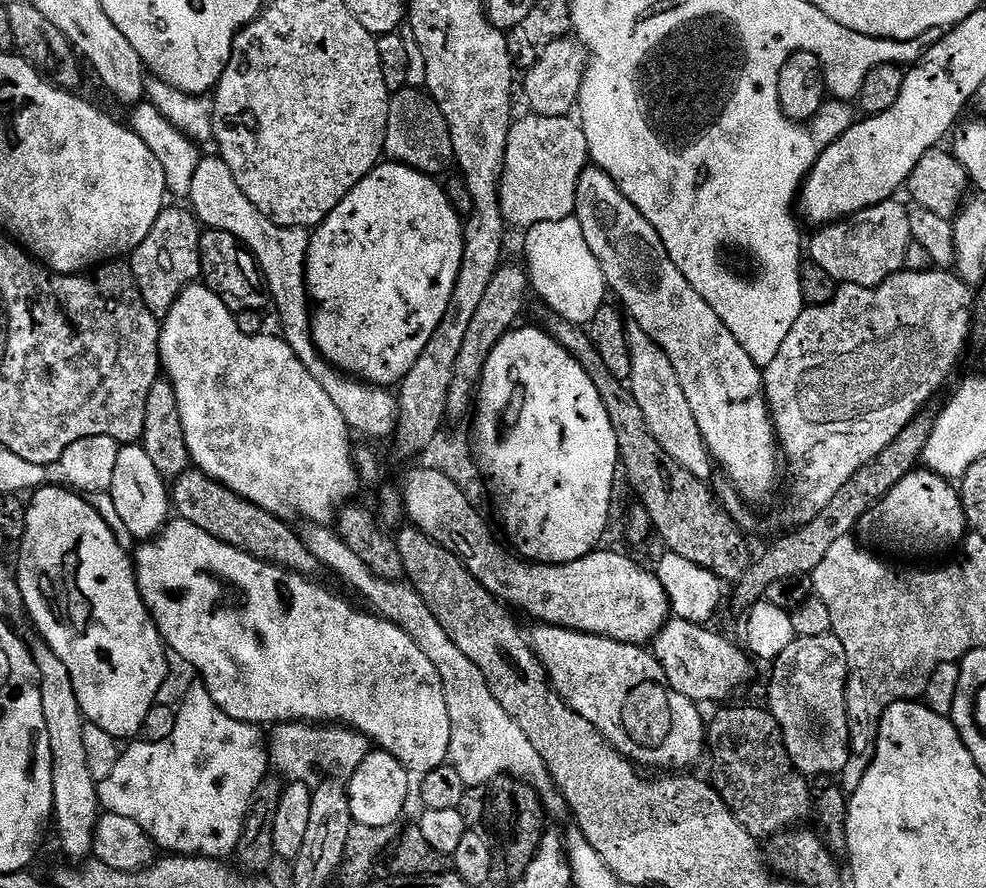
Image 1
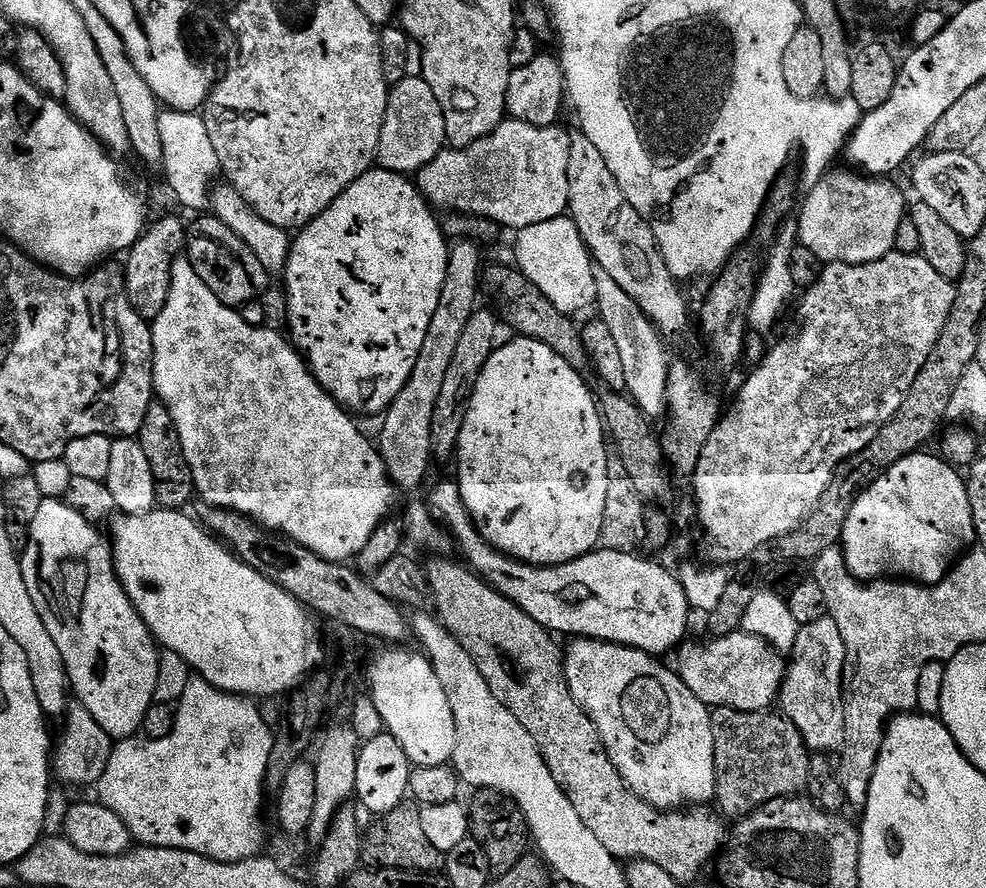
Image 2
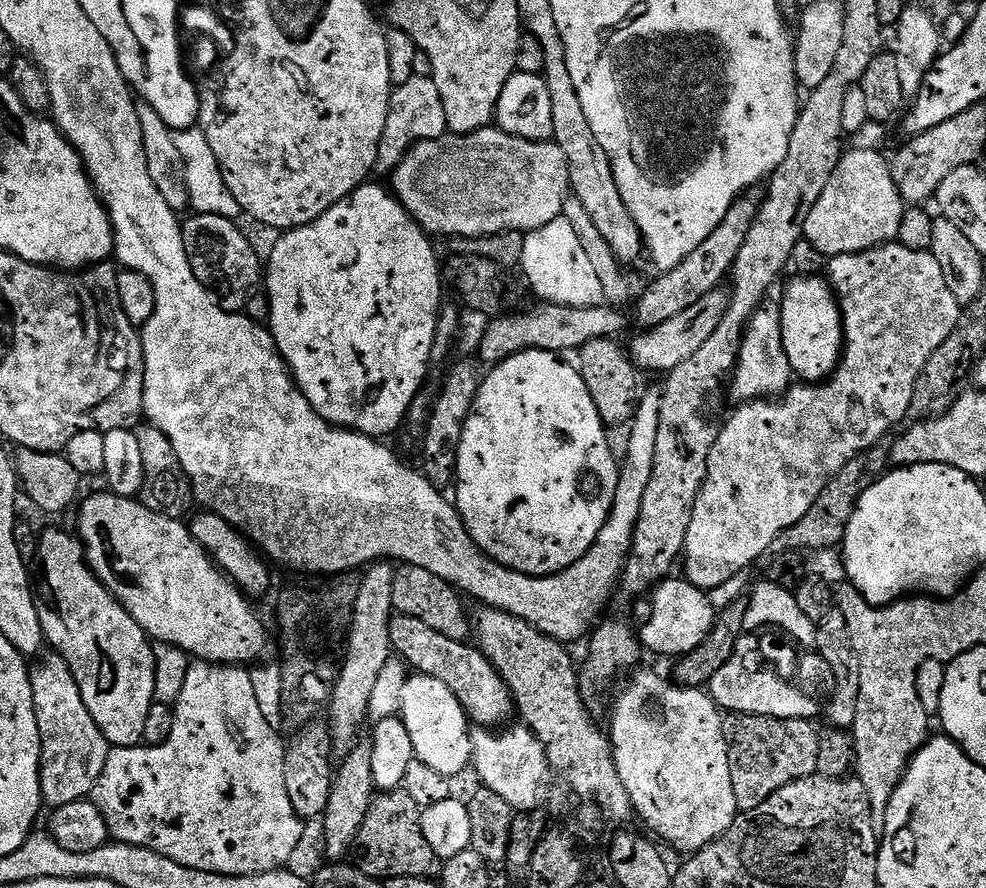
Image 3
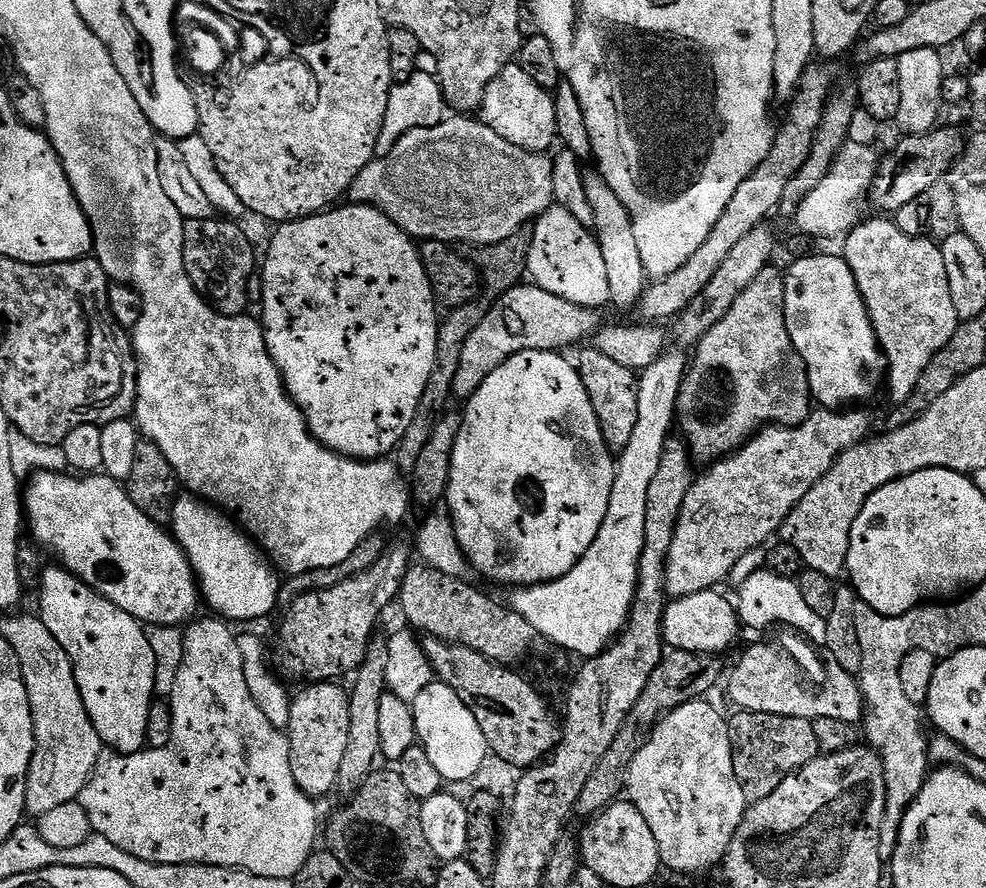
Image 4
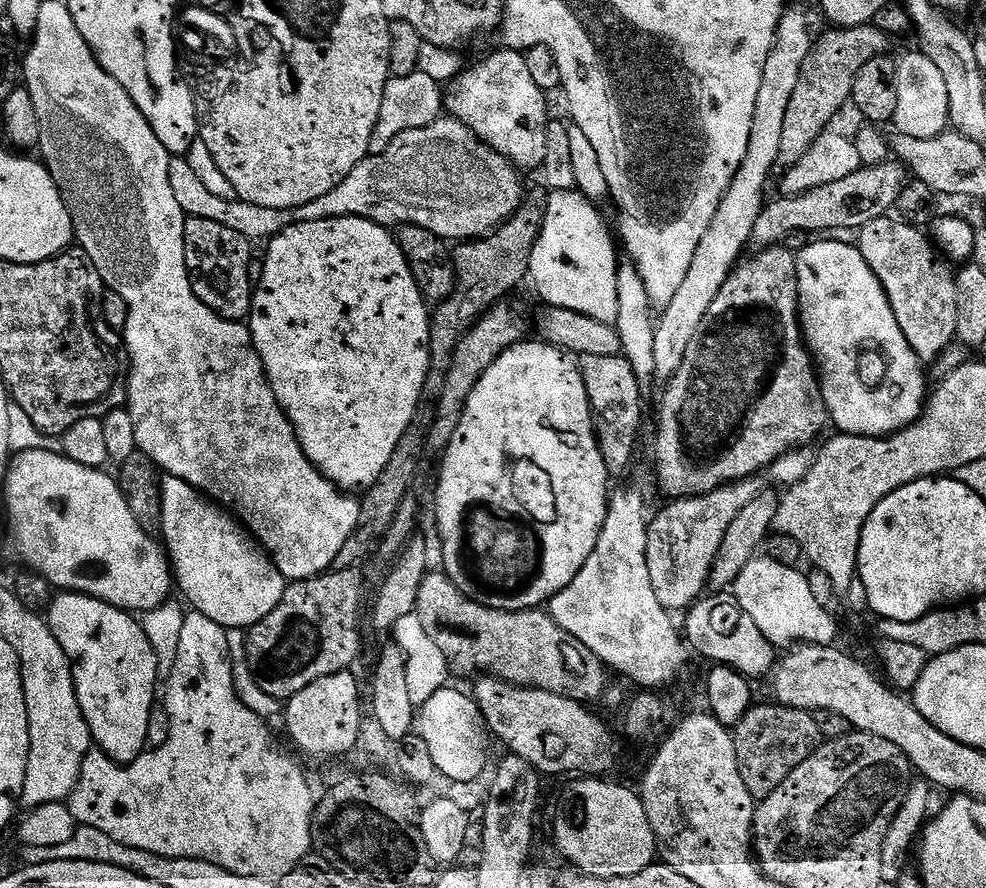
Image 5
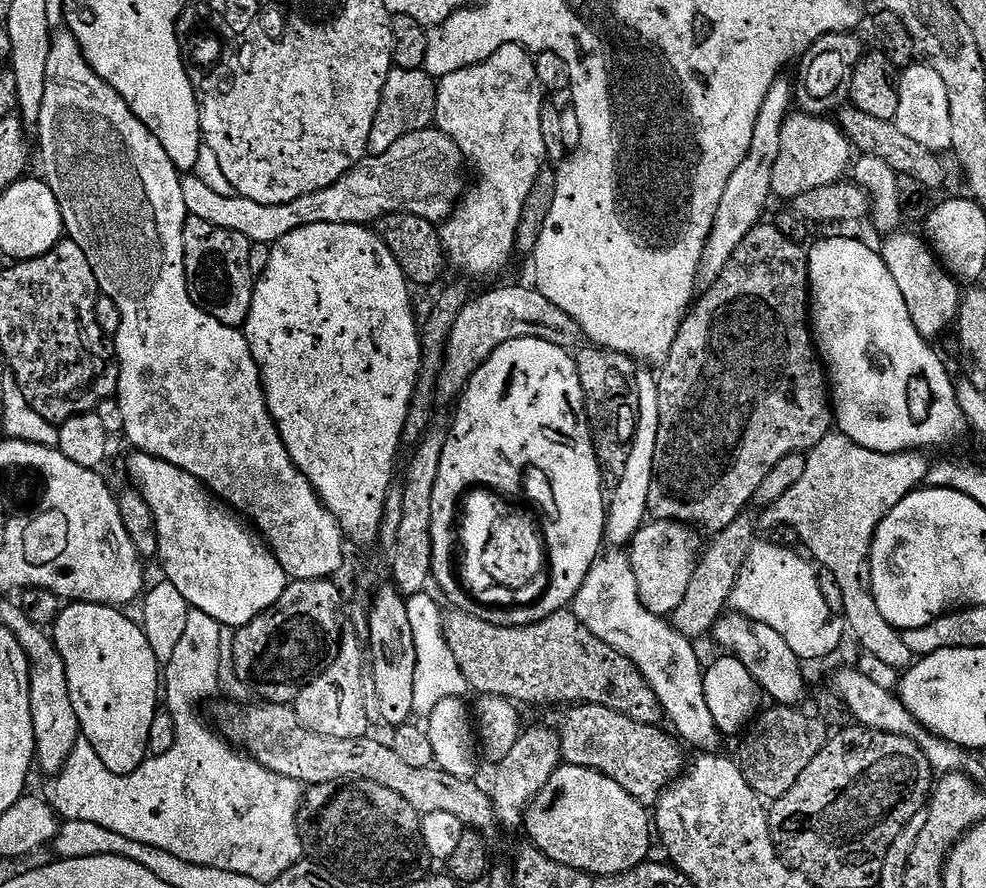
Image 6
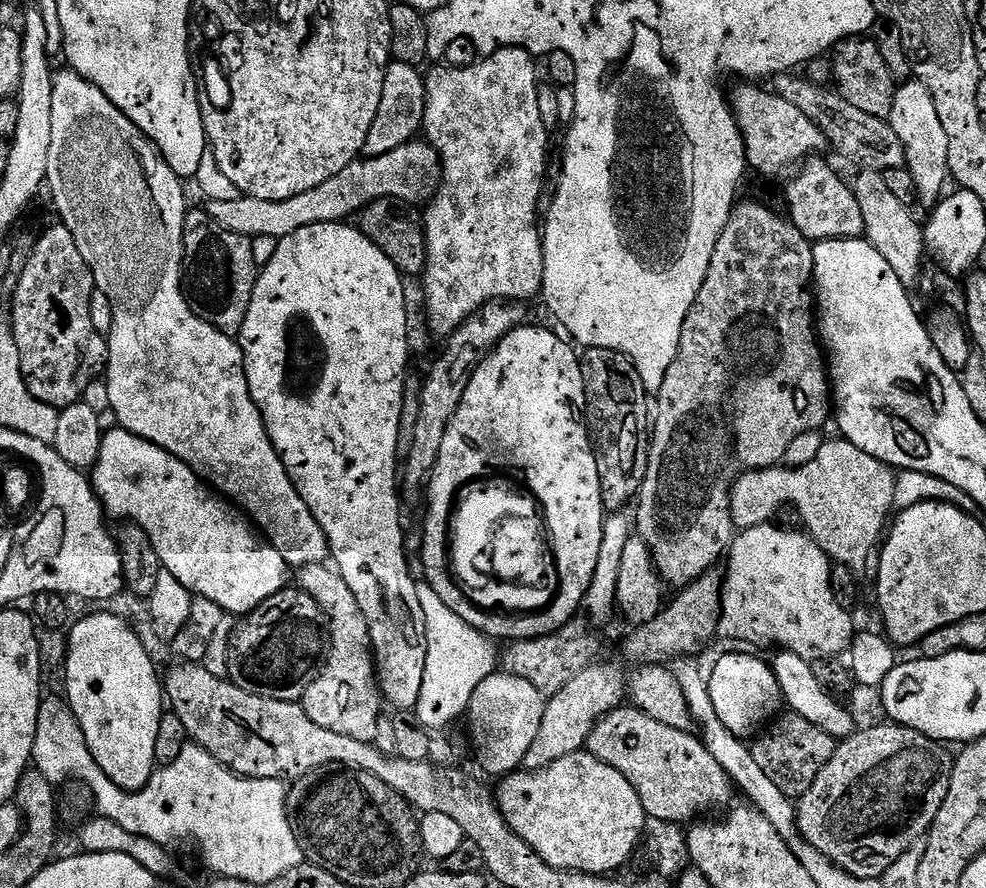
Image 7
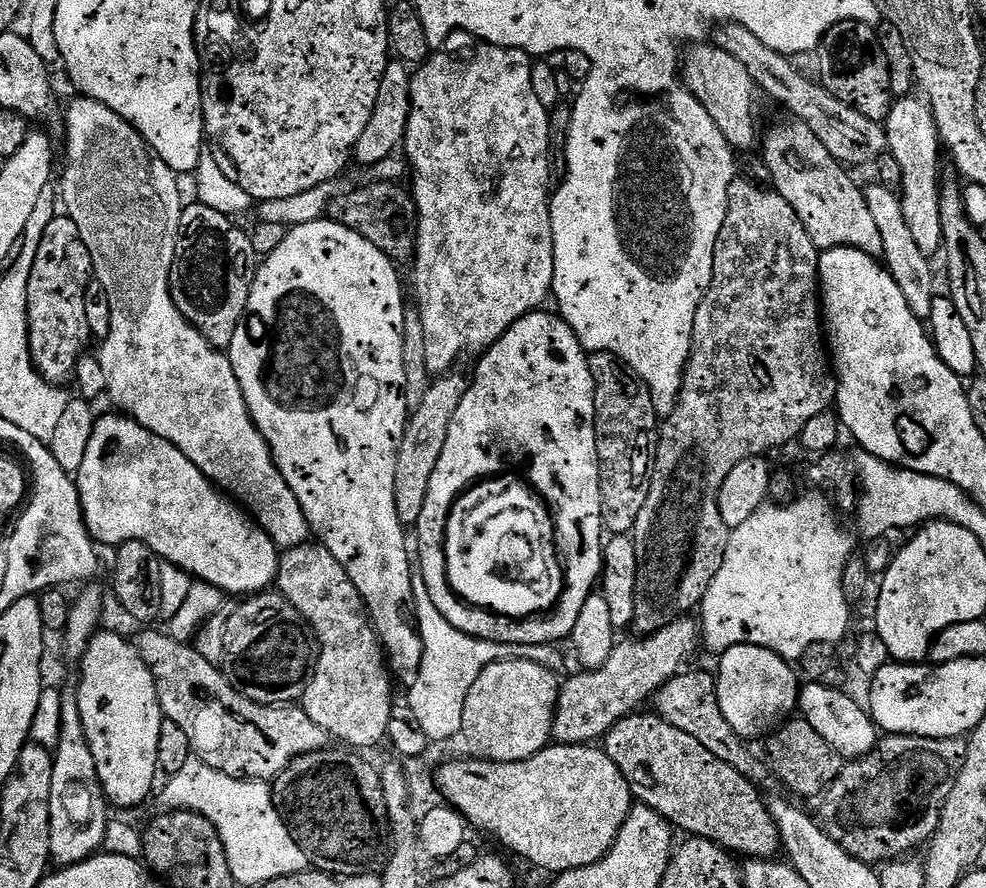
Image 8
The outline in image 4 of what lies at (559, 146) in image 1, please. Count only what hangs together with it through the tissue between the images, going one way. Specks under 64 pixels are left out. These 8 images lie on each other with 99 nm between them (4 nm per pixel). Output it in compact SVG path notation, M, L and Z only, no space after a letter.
M456 114L451 118L429 128L410 130L400 137L390 154L375 157L360 171L358 178L354 178L346 193L347 199L353 204L377 208L417 241L440 240L449 246L497 244L510 238L510 234L527 229L547 208L553 207L551 155L522 150L522 146L506 142L502 134L490 130L490 126L471 115Z

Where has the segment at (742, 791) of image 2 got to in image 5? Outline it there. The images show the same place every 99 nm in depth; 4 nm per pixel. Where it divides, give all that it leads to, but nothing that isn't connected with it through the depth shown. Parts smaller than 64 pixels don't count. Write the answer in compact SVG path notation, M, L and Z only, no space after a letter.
M775 702L759 704L749 708L742 722L734 725L732 737L738 754L738 774L742 782L746 782L746 790L750 790L752 796L763 798L774 794L774 790L778 790L778 786L782 786L806 758L813 756L822 737L813 713Z

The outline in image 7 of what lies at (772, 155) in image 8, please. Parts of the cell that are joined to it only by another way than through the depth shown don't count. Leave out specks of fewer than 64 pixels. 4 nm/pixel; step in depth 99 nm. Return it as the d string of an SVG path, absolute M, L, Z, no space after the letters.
M824 158L809 159L799 169L800 176L793 175L787 181L789 182L787 215L794 227L813 242L859 240L864 236L864 222L853 185L849 181L847 184L826 161L820 159Z

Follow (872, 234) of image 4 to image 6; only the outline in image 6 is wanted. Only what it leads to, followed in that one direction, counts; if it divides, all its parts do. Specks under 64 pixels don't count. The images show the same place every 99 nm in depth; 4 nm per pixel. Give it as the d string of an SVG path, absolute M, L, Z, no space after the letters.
M897 230L883 237L882 255L890 274L894 274L894 282L898 282L898 290L902 290L902 298L906 298L906 310L910 310L910 318L918 334L932 342L935 336L955 325L962 288L920 236L904 231Z

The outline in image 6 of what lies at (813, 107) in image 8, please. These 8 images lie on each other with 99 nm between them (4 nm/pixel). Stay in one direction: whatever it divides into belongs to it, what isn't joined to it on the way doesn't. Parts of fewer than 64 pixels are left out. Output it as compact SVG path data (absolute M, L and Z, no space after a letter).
M845 106L839 109L838 123L857 153L882 158L886 166L890 166L901 176L909 175L910 178L916 178L927 190L940 188L947 182L948 164L943 160L945 157L920 146L911 138L906 138L893 121L870 118L870 114L862 114L862 110Z

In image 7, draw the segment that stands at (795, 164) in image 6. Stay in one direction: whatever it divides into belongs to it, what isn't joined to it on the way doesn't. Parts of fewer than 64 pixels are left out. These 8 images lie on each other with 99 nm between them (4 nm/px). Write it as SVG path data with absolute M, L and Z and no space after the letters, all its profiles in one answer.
M752 82L737 84L740 85L730 92L730 103L744 139L744 153L751 171L761 172L764 176L787 177L797 166L823 153L820 151L826 148L826 141L822 130L818 130L818 126L814 126L814 122L810 122L802 110L786 102L786 98L777 96L775 91L768 89L767 92L760 88L764 86Z

